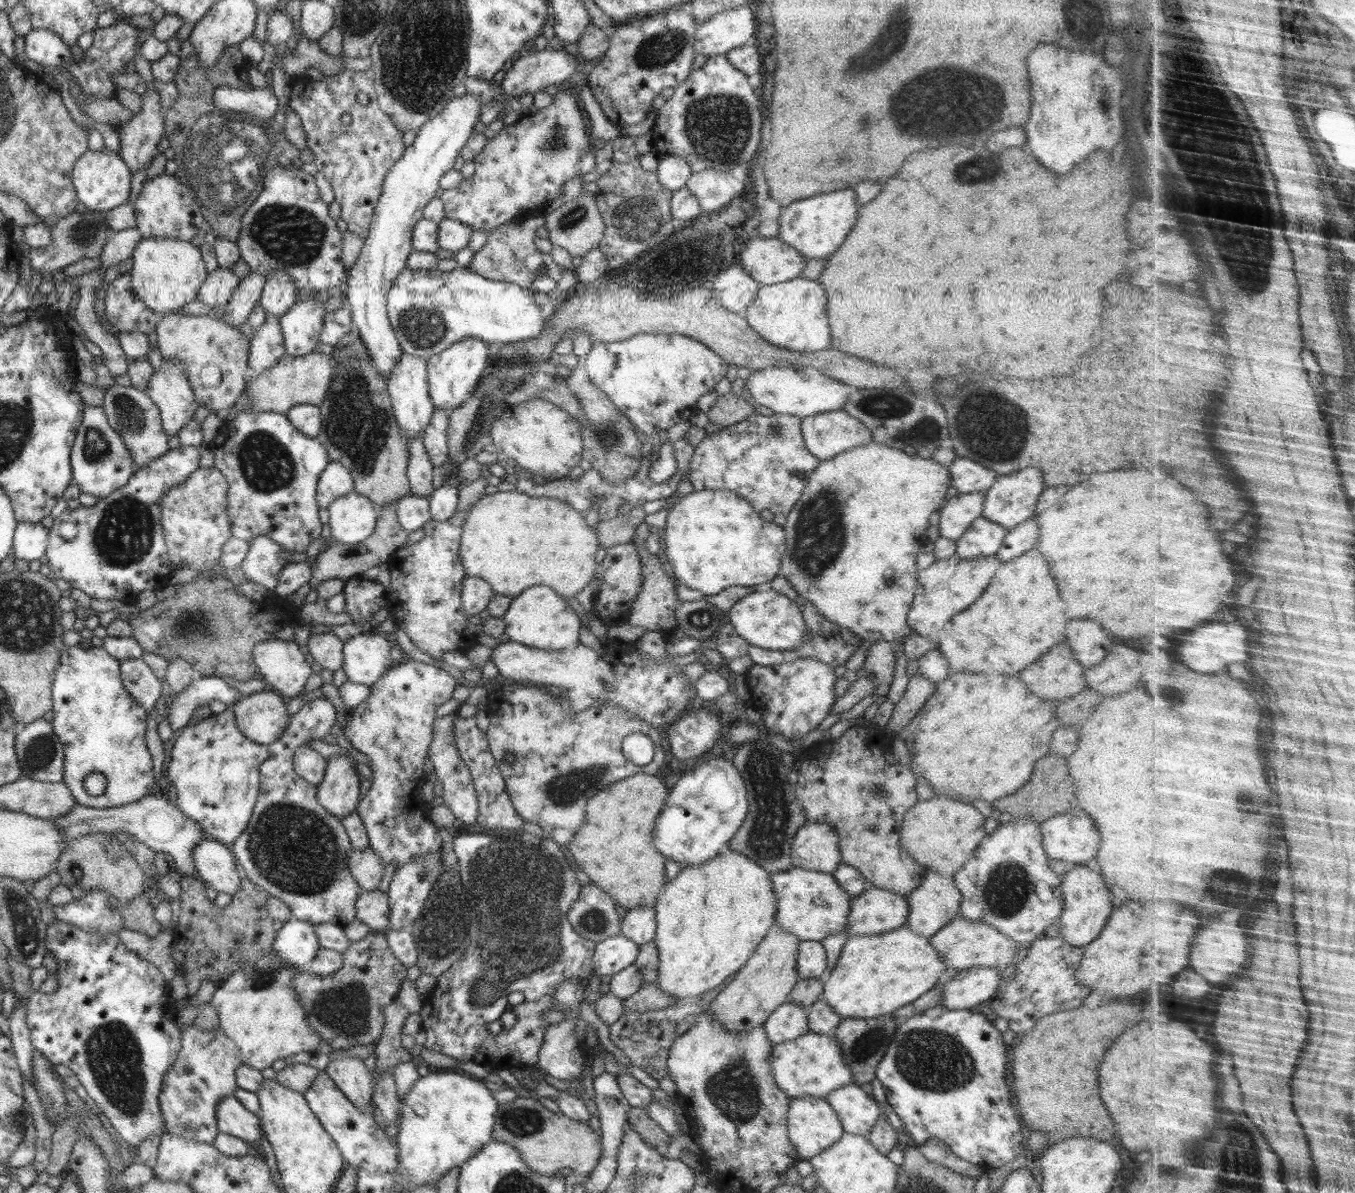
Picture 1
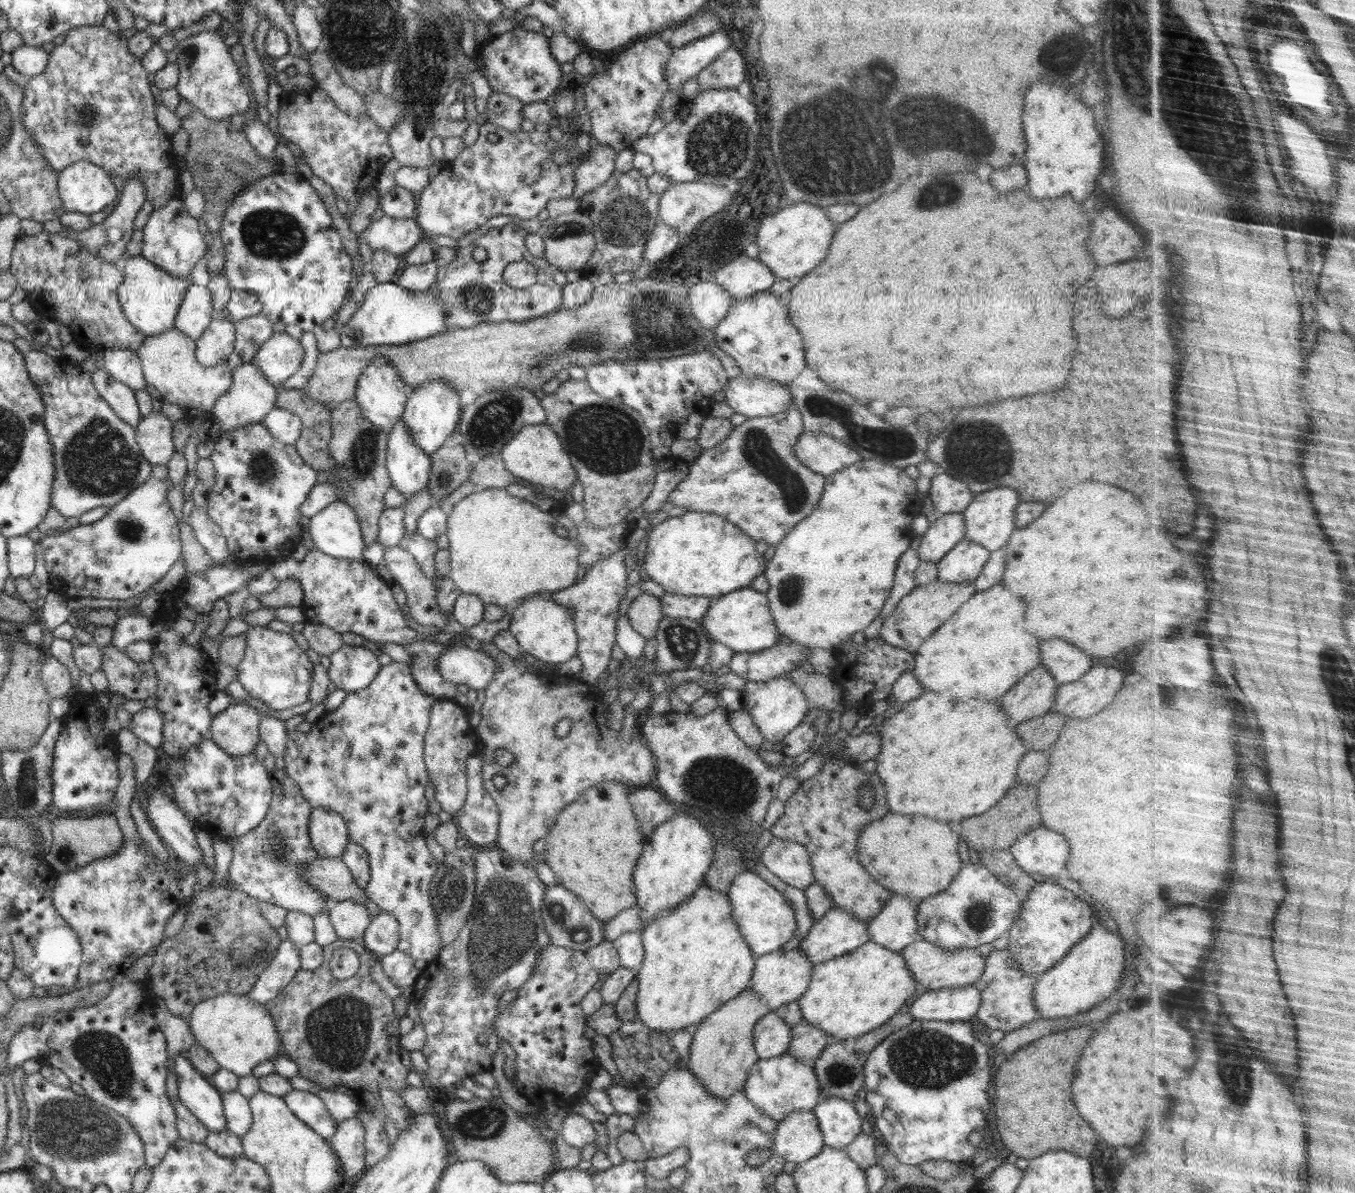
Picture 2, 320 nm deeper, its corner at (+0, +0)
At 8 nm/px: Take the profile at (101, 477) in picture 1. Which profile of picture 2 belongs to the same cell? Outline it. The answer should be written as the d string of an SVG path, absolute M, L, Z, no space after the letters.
M32 350L23 356L26 371L32 383L36 385L36 389L40 391L45 404L44 428L54 447L55 477L51 492L51 506L66 518L78 518L92 508L114 506L128 496L134 488L146 482L152 474L152 465L144 459L140 451L136 442L135 428L124 422L99 395L92 383L91 372L81 365L48 356L42 351Z

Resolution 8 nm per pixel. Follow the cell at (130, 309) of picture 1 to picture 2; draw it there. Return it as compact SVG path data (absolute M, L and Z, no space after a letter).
M41 231L36 235L23 235L14 243L9 270L15 276L17 288L28 294L26 301L35 308L40 319L57 318L72 333L73 342L91 352L108 350L130 350L137 352L147 337L124 317L118 287L123 280L116 265L97 259L78 239L61 234Z

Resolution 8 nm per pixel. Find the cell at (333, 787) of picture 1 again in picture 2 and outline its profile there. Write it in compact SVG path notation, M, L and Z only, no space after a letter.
M326 809L312 810L308 835L314 851L324 859L341 858L350 841L344 819L340 814Z

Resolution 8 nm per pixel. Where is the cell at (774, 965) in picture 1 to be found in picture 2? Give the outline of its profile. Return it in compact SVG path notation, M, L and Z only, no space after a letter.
M750 987L744 989L734 998L728 999L722 1006L718 1007L712 1014L709 1014L696 1028L690 1045L689 1062L690 1069L708 1092L716 1098L728 1098L737 1090L741 1090L747 1081L750 1069L759 1060L753 1045L753 1030L755 1024L766 1013L770 1012L768 1005L763 998L759 997Z

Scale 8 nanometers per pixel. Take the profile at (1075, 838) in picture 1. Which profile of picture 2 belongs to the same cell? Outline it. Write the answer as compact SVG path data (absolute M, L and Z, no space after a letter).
M1041 825L1020 835L1015 841L1008 850L1026 874L1039 879L1063 879L1072 892L1076 895L1081 893L1077 882L1069 881L1069 874L1066 872L1070 849L1065 836Z

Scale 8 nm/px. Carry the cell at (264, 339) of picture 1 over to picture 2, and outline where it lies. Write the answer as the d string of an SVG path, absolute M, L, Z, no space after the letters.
M245 362L244 364L241 364L240 367L234 368L234 376L232 376L232 388L230 388L230 390L228 390L228 392L226 392L226 394L224 394L222 397L218 397L218 400L216 400L213 406L213 414L211 418L218 420L218 424L220 424L220 432L217 440L219 440L220 436L227 434L227 432L232 432L235 428L246 426L251 422L263 422L264 417L275 407L276 397L277 389L275 387L272 387L272 383L268 382L268 379L266 379L266 377L260 373L260 369L258 369L255 364L252 364L251 362Z

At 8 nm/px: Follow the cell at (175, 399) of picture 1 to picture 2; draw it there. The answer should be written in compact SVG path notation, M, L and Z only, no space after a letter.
M151 412L140 419L135 426L136 442L144 459L152 466L166 465L176 450L172 438L172 430L177 426L164 413Z

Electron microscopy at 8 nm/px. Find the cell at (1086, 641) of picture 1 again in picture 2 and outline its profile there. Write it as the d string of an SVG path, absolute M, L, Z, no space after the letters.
M1056 638L1040 642L1040 662L1058 685L1080 680L1092 666L1082 650Z

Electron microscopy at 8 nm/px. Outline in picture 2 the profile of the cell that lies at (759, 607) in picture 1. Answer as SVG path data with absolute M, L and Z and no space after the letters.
M748 587L715 597L700 621L714 641L725 644L735 653L755 653L774 646L781 639L767 596Z

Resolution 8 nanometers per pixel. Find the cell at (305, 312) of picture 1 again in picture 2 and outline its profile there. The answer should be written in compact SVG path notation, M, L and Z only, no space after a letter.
M286 331L273 333L272 337L260 346L255 358L251 361L260 373L272 383L277 390L282 387L300 368L305 351L300 340L295 340Z

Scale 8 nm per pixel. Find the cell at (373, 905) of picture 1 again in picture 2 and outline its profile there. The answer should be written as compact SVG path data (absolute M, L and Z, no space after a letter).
M337 901L328 910L337 938L361 941L370 926L370 916L364 904L354 901Z

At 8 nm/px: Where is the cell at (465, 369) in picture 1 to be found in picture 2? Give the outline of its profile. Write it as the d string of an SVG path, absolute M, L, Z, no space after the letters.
M430 381L412 390L407 398L405 409L401 419L414 438L414 443L426 451L430 457L438 451L446 442L455 437L455 429L460 422L463 408L458 403L459 394L452 385L442 381Z

